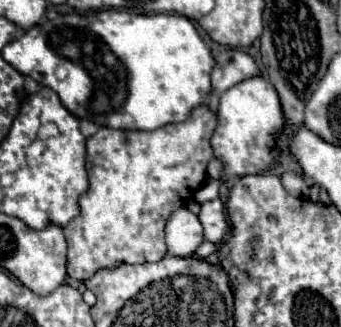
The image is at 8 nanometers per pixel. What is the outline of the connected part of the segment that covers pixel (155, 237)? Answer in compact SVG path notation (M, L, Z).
M207 103L195 107L183 123L165 125L155 131L119 131L101 127L87 139L87 173L89 191L81 195L81 213L65 227L67 239L67 275L79 281L87 281L93 273L105 267L113 267L119 261L125 263L151 263L167 255L165 223L183 207L195 191L207 179L207 165L213 159L209 139L217 127L217 115Z

